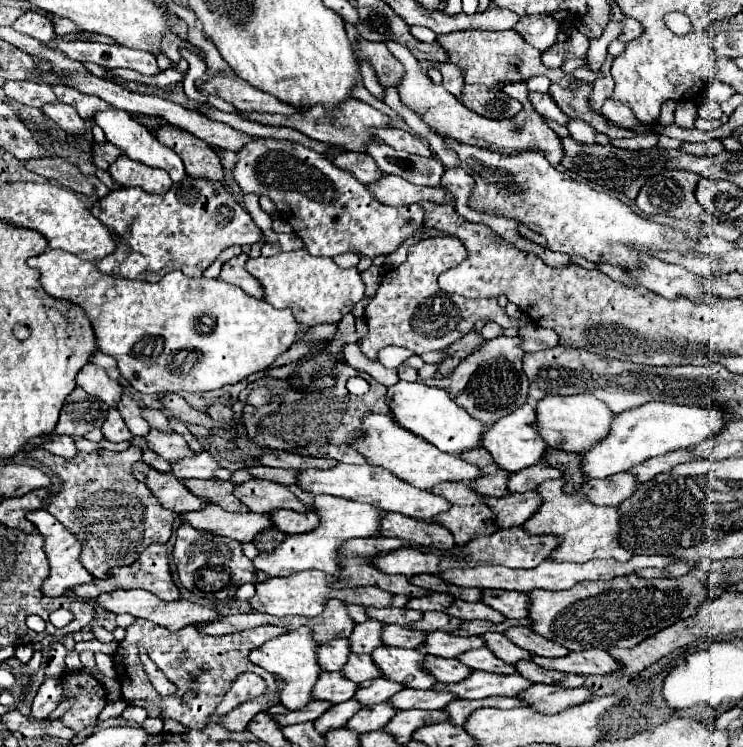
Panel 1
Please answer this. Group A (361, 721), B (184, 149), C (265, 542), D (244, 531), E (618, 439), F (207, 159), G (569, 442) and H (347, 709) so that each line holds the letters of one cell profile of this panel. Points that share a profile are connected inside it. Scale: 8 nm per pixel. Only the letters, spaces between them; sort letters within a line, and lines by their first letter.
A
B F
C
D
E
G
H

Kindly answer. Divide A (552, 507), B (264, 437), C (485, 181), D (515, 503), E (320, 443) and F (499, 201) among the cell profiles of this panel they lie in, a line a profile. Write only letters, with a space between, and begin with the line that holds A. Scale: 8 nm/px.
A
B E
C F
D

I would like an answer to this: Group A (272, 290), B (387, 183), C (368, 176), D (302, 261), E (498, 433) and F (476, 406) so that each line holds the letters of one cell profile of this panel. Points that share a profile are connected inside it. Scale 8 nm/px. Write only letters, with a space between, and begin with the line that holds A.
A D
B
C
E
F

